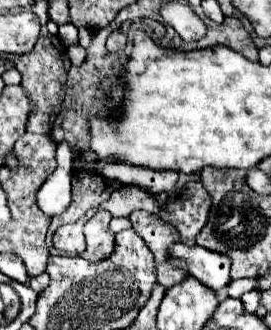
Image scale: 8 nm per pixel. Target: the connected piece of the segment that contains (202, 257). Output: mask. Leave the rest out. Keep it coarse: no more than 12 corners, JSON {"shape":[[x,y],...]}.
{"shape":[[176,241],[168,261],[220,291],[230,281],[226,255]]}

